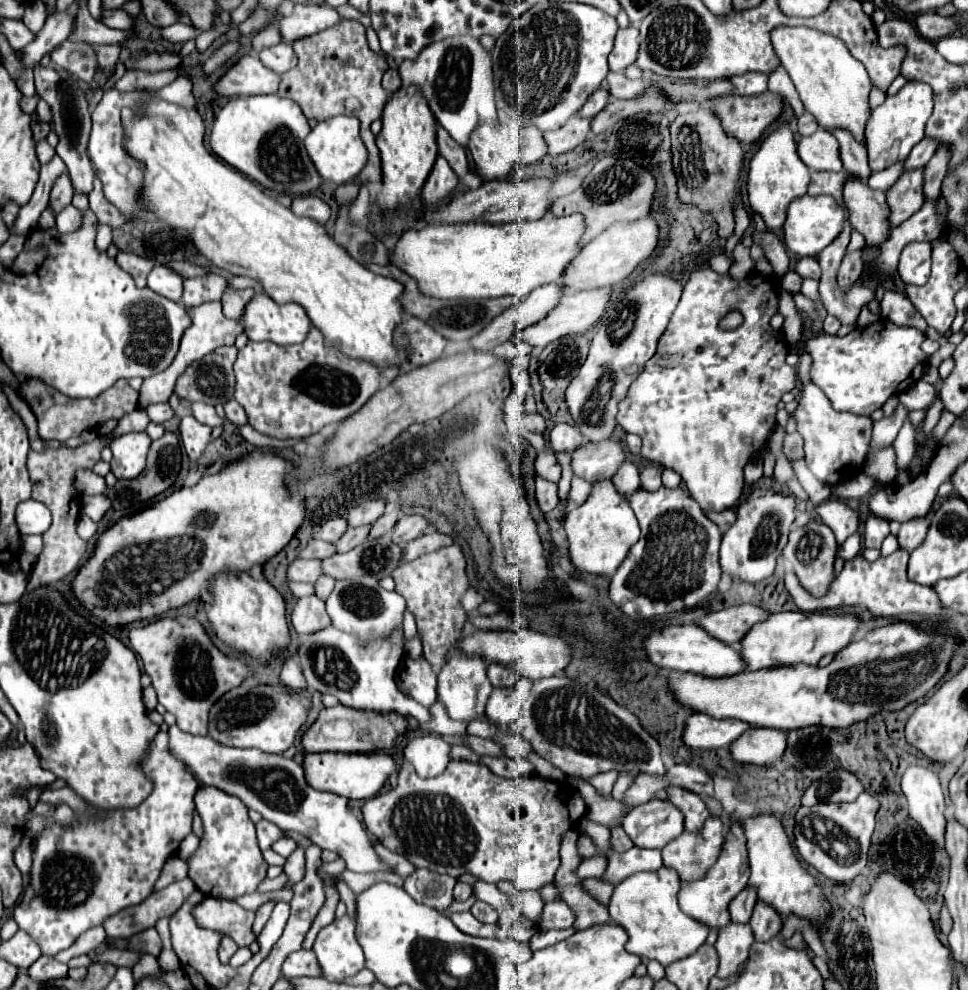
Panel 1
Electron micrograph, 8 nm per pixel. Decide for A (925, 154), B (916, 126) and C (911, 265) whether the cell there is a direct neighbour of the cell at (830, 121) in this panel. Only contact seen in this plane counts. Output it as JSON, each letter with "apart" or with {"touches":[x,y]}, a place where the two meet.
{"A":"apart","B":{"touches":[864,126]},"C":"apart"}

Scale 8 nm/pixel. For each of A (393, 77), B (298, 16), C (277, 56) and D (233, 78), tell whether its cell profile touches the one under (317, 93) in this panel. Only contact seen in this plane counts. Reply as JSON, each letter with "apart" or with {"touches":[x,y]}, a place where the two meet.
{"A":{"touches":[381,82]},"B":{"touches":[317,32]},"C":{"touches":[296,60]},"D":{"touches":[278,84]}}

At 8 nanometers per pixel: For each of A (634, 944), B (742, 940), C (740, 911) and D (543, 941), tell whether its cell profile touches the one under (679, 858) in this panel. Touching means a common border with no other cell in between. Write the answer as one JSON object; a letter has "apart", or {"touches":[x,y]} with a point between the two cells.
{"A":{"touches":[674,870]},"B":"apart","C":"apart","D":"apart"}

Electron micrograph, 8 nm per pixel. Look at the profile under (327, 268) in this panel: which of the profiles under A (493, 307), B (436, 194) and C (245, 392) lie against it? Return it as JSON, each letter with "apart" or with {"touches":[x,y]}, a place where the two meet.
{"A":{"touches":[393,279]},"B":"apart","C":{"touches":[342,351]}}

